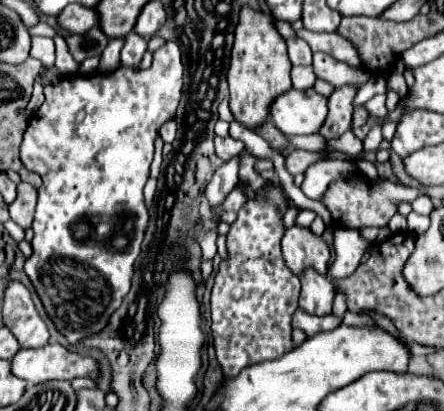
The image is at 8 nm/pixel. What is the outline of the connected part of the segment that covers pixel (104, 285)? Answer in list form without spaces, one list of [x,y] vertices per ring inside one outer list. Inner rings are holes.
[[[166,41],[154,51],[150,69],[134,71],[130,67],[118,67],[112,73],[64,77],[60,83],[44,87],[46,101],[34,113],[24,133],[20,159],[28,169],[40,173],[44,181],[38,189],[38,205],[32,223],[34,253],[26,259],[24,273],[30,277],[48,315],[70,345],[104,329],[110,315],[120,307],[124,295],[132,287],[134,261],[140,255],[148,225],[142,187],[148,181],[158,129],[176,115],[182,97],[182,73],[180,49],[176,43]]]

